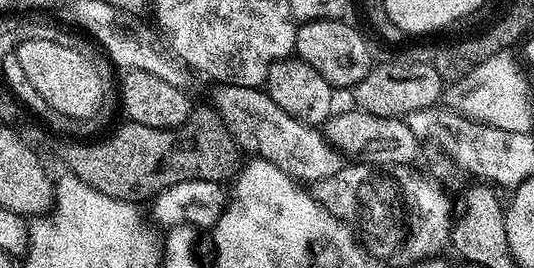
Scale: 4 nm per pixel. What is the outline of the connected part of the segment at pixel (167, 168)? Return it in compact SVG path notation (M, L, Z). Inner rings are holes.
M194 108L188 119L174 129L141 126L131 120L126 120L124 124L119 126L110 137L103 138L102 141L93 139L88 143L69 143L73 145L63 146L61 157L65 160L67 167L65 169L95 191L102 192L103 195L123 202L132 202L137 199L135 197L147 196L146 198L148 198L175 183L183 183L191 179L225 183L236 174L239 168L237 140L231 135L227 123L223 121L216 108Z

